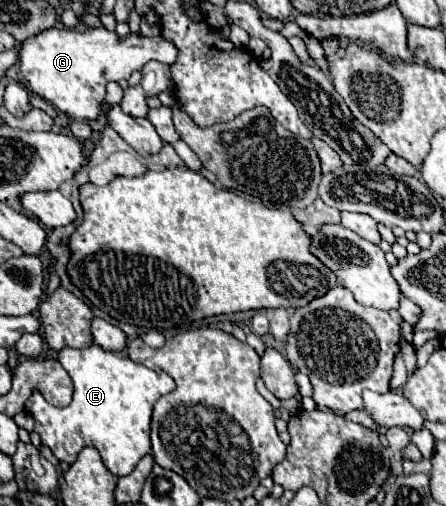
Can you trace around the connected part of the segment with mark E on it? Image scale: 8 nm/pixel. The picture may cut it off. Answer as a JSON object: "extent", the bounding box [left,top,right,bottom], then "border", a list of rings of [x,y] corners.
{"extent":[25,345,175,477],"border":[[[91,345],[91,347],[85,347],[85,349],[75,349],[75,347],[63,347],[61,351],[47,351],[43,357],[49,357],[49,359],[55,359],[59,361],[65,371],[71,375],[73,379],[73,385],[75,385],[75,393],[73,393],[73,401],[71,405],[67,405],[65,409],[59,409],[59,407],[53,407],[49,405],[41,393],[33,391],[33,395],[29,397],[29,401],[25,403],[25,411],[33,417],[35,421],[35,431],[39,433],[41,437],[41,443],[47,445],[53,455],[59,459],[59,461],[65,461],[65,463],[75,463],[79,451],[87,445],[93,445],[99,449],[101,457],[103,457],[103,463],[105,467],[115,475],[115,477],[121,477],[121,475],[129,475],[135,465],[139,463],[141,457],[145,457],[147,453],[151,453],[151,441],[149,441],[149,429],[151,429],[151,413],[153,413],[153,405],[155,401],[161,397],[161,395],[167,395],[175,389],[175,381],[173,377],[169,377],[167,373],[159,371],[155,373],[153,369],[147,369],[145,365],[141,363],[135,363],[131,361],[129,357],[121,355],[121,353],[111,353],[111,351],[105,351],[101,349],[99,345]]]}

